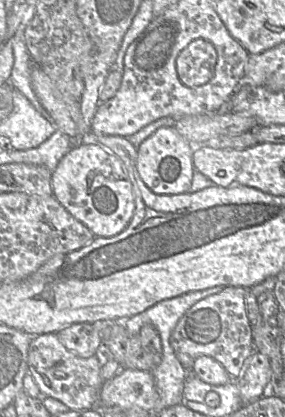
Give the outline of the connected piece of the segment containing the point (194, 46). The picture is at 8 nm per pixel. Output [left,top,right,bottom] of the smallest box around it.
[176,39,217,87]

